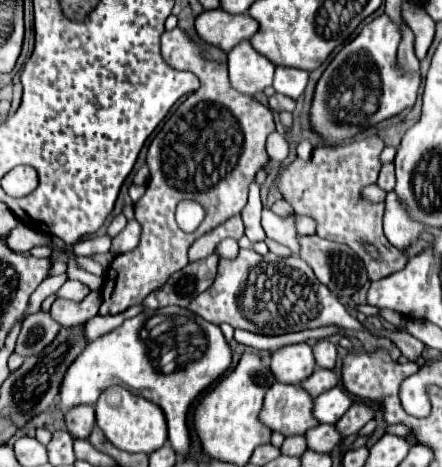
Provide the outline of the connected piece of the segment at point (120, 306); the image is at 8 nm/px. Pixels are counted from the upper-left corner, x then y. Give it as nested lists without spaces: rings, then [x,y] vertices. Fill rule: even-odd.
[[[175,27],[173,31],[165,31],[161,35],[161,57],[173,69],[195,73],[201,81],[201,87],[191,97],[187,97],[187,101],[179,105],[179,109],[163,123],[161,131],[155,135],[155,139],[149,145],[147,167],[151,177],[149,177],[145,195],[135,203],[135,219],[141,225],[141,241],[133,251],[117,255],[111,261],[101,287],[103,303],[101,303],[99,315],[117,315],[129,309],[131,305],[143,303],[143,299],[151,291],[159,289],[175,271],[181,271],[189,263],[187,251],[195,239],[213,231],[215,227],[225,223],[229,217],[243,211],[243,207],[247,205],[249,183],[253,181],[259,169],[267,167],[267,161],[269,161],[269,155],[265,151],[265,139],[271,131],[275,131],[273,113],[269,107],[261,105],[257,99],[243,95],[229,85],[227,65],[203,59],[199,55],[199,49],[187,39],[187,35],[179,27]],[[185,199],[197,201],[205,209],[205,219],[193,233],[181,231],[175,221],[175,205]]]

